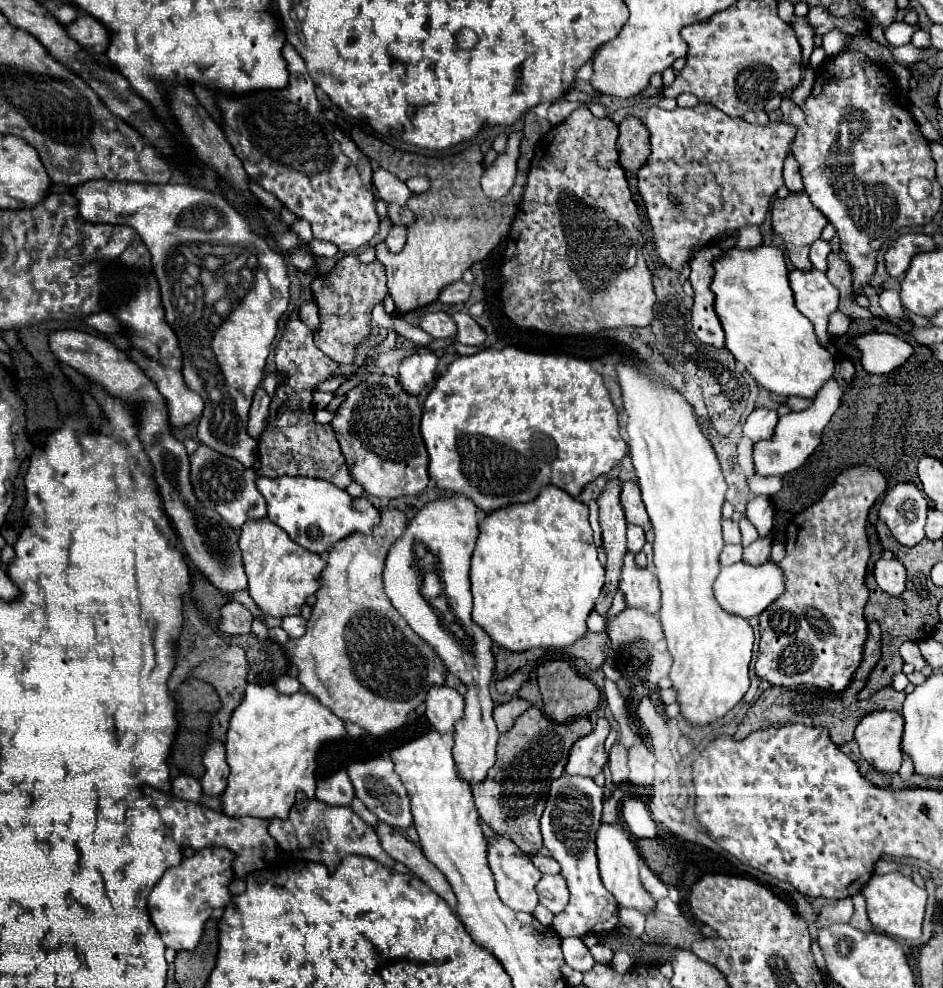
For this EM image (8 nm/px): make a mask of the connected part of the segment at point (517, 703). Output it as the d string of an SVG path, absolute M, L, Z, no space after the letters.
M516 698L512 702L506 702L506 704L500 704L494 708L494 722L498 726L498 732L500 734L506 734L512 726L514 726L514 720L526 712L532 704L528 700L522 700L522 698Z

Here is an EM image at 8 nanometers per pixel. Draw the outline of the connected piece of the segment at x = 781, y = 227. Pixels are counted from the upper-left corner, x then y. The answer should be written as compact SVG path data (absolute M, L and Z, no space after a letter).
M804 192L788 194L786 198L776 200L772 206L772 230L778 238L782 238L782 244L788 250L788 258L794 264L794 268L798 268L802 272L812 270L808 250L810 250L812 242L820 238L820 232L826 224L828 224L828 220L820 214L820 210L816 206L812 206L810 198Z

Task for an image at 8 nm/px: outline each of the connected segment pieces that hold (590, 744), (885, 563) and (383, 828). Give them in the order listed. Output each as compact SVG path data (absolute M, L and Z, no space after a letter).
M598 718L594 730L574 742L570 748L570 756L566 762L566 774L570 776L590 776L594 778L600 774L608 762L608 754L604 750L604 740L610 732L610 722L606 718Z
M880 558L874 566L874 578L876 584L890 596L900 596L906 590L906 568L898 558Z
M378 824L378 836L380 836L380 842L382 842L382 848L396 860L396 862L402 862L404 866L410 868L410 872L414 876L418 876L422 882L426 882L450 908L456 906L456 896L448 884L448 880L444 878L444 874L432 866L422 850L410 842L408 838L404 838L404 834L396 832L392 826L388 824Z

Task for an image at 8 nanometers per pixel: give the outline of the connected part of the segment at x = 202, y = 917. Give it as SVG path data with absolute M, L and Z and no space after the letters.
M200 850L194 856L184 858L180 866L168 868L166 874L158 880L148 896L148 912L168 948L174 948L176 952L196 950L204 934L206 920L212 916L214 910L224 908L232 900L228 886L234 880L234 860L236 854L232 854L230 850Z

